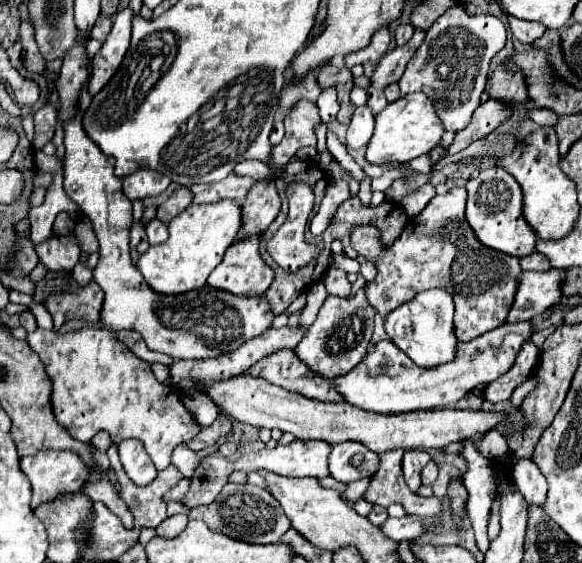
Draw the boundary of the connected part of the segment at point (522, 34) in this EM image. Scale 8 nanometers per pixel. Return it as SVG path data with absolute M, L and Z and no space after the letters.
M507 16L507 18L509 18L509 26L511 26L513 36L523 44L531 44L533 40L537 40L545 32L545 28L539 26L537 22L527 22L527 20L519 20L519 18L511 18L511 16Z

